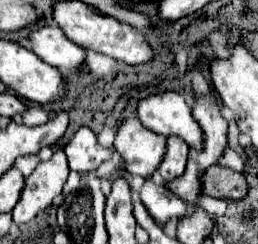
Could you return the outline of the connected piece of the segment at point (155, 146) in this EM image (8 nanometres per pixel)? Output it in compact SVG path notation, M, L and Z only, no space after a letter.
M128 118L118 128L114 150L124 158L128 174L150 178L166 154L166 138L144 128L136 118Z

